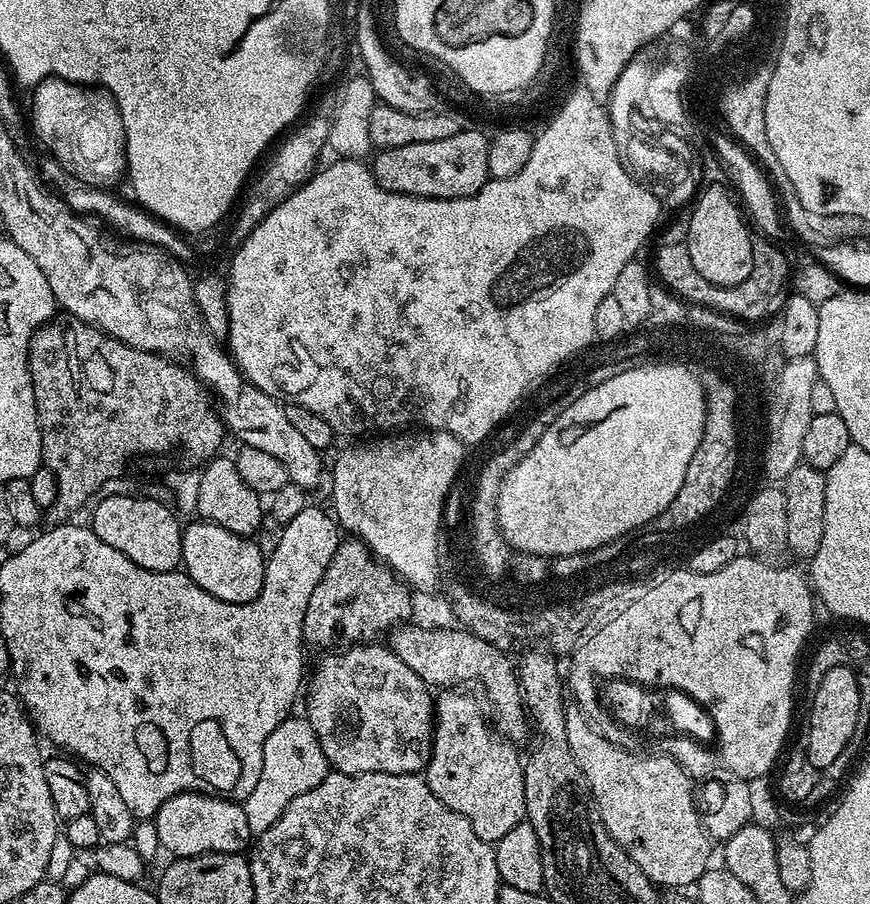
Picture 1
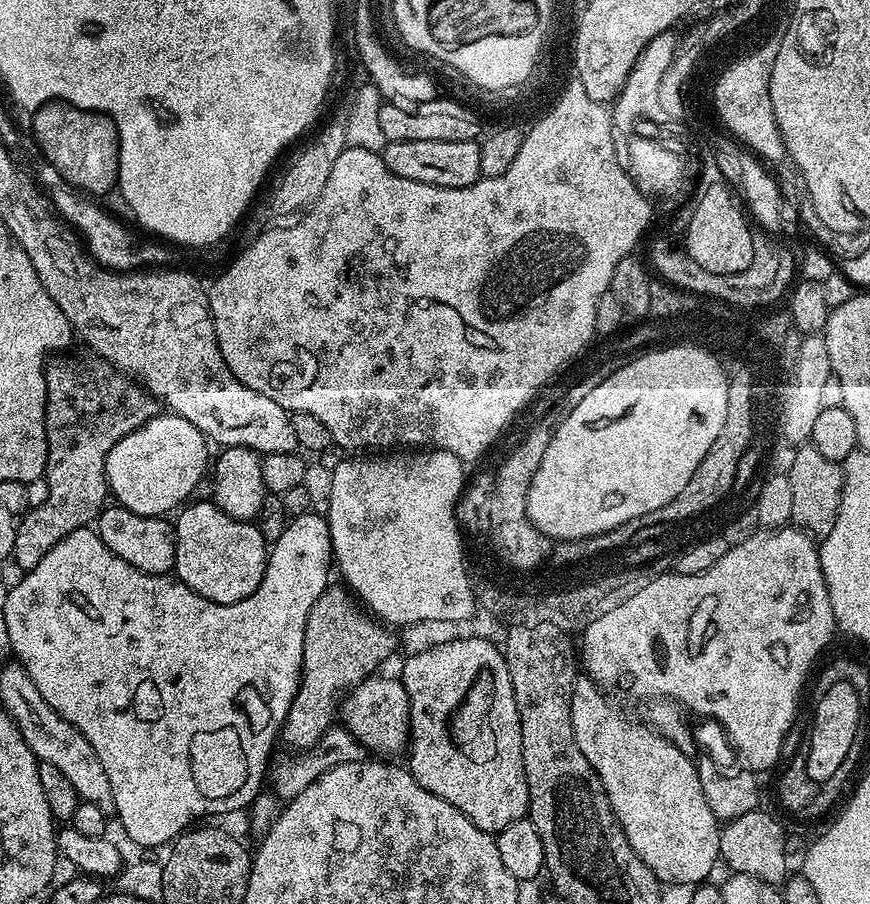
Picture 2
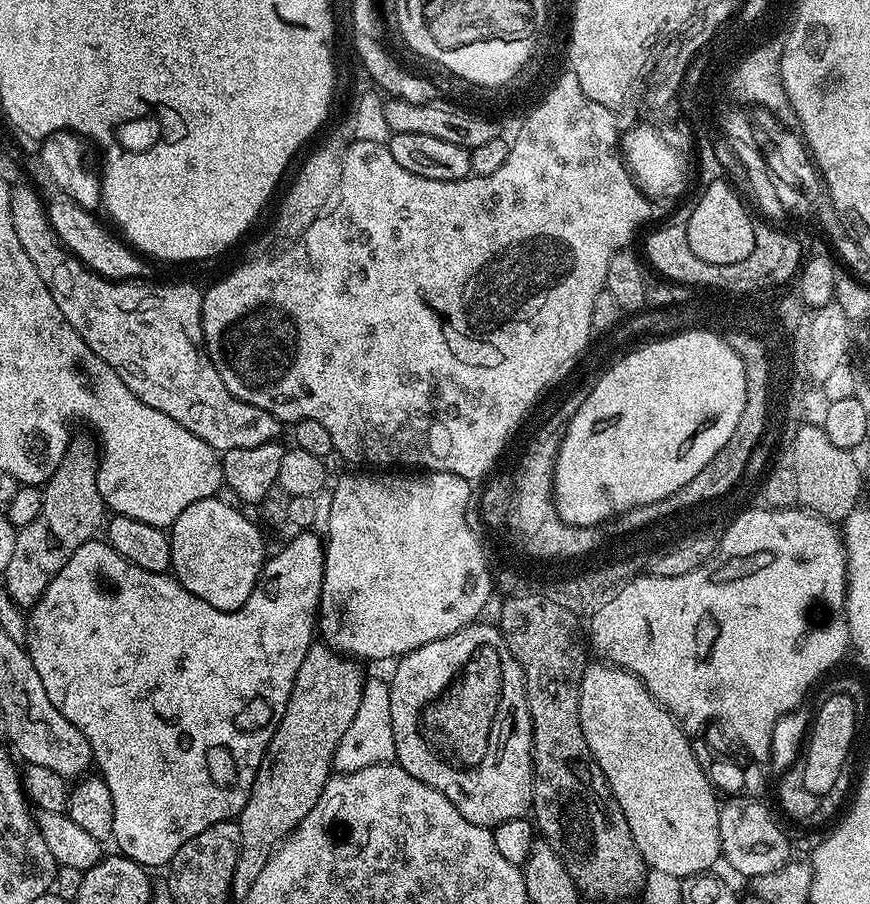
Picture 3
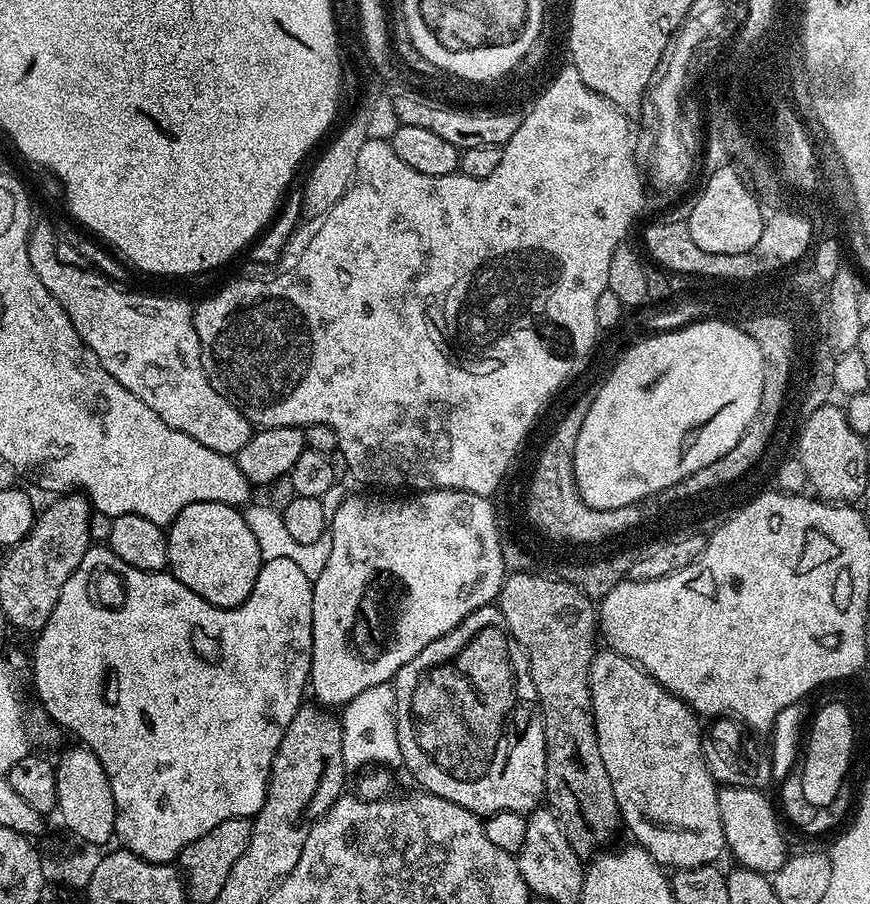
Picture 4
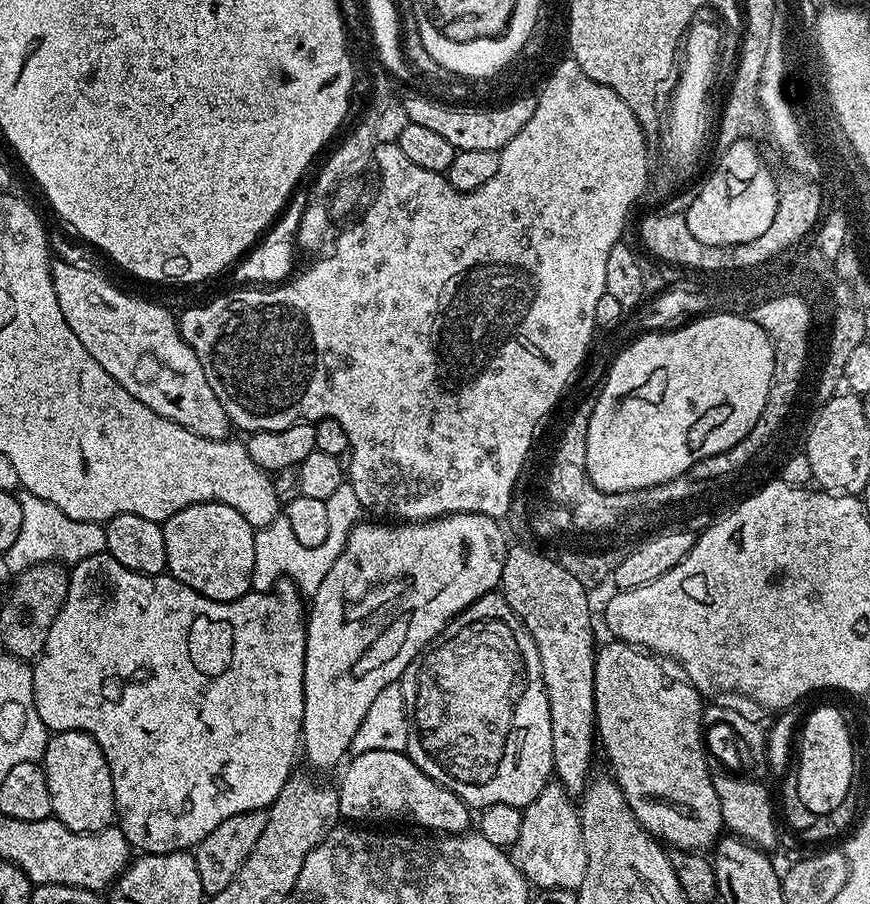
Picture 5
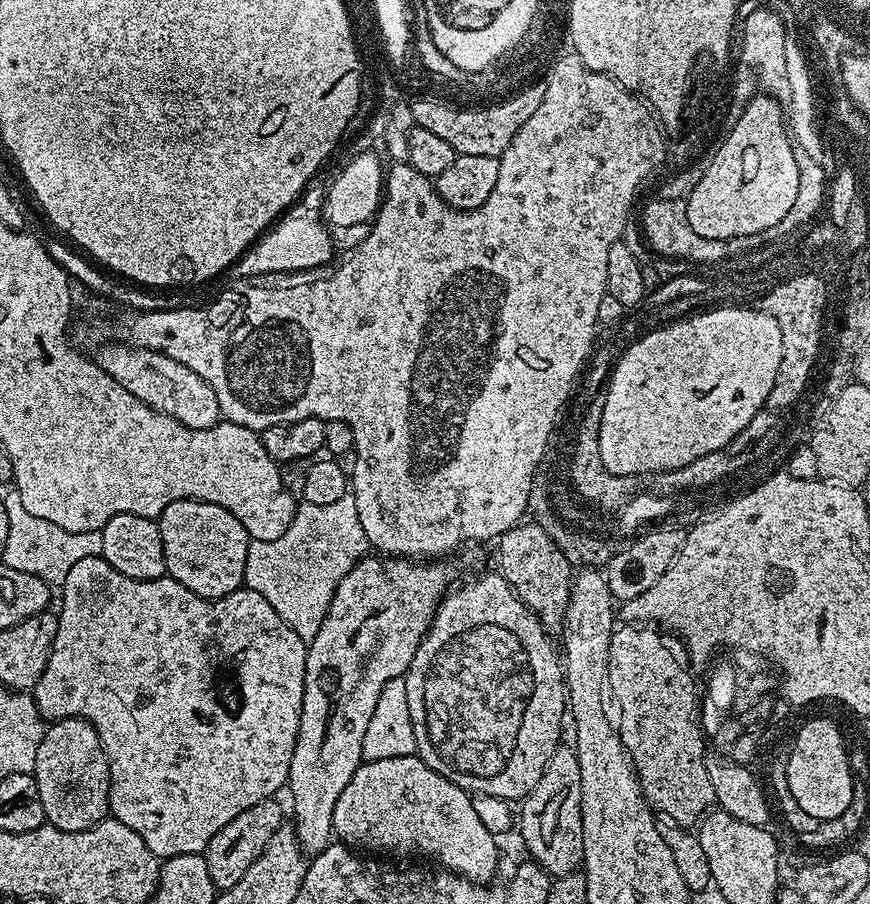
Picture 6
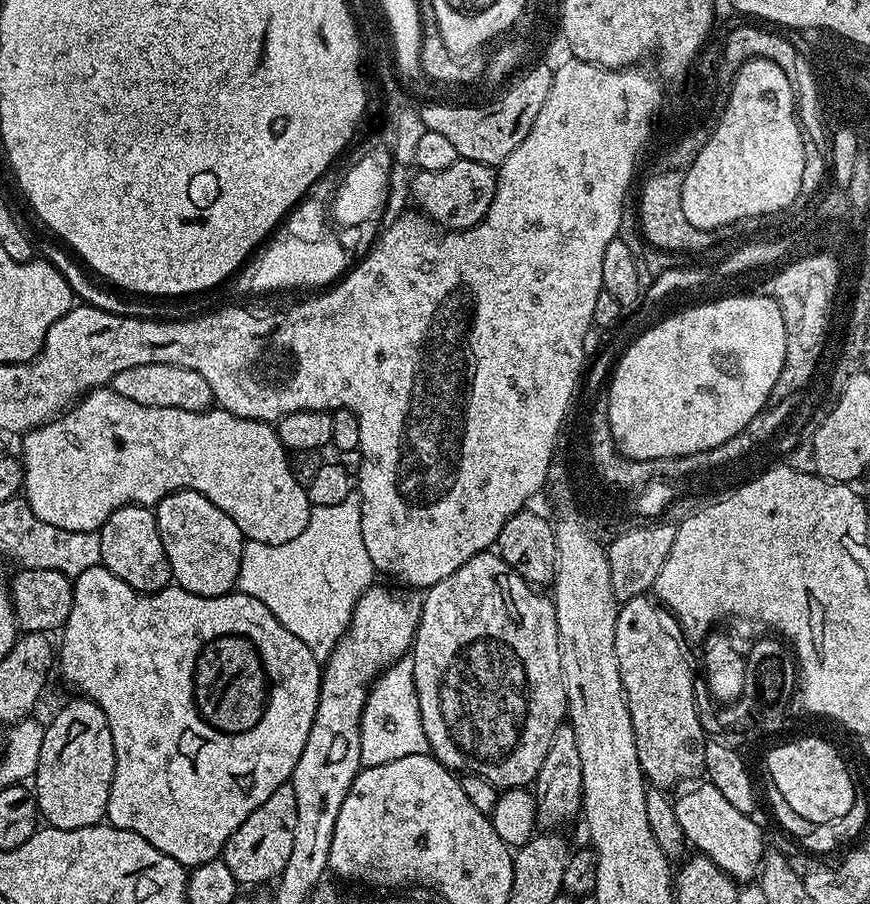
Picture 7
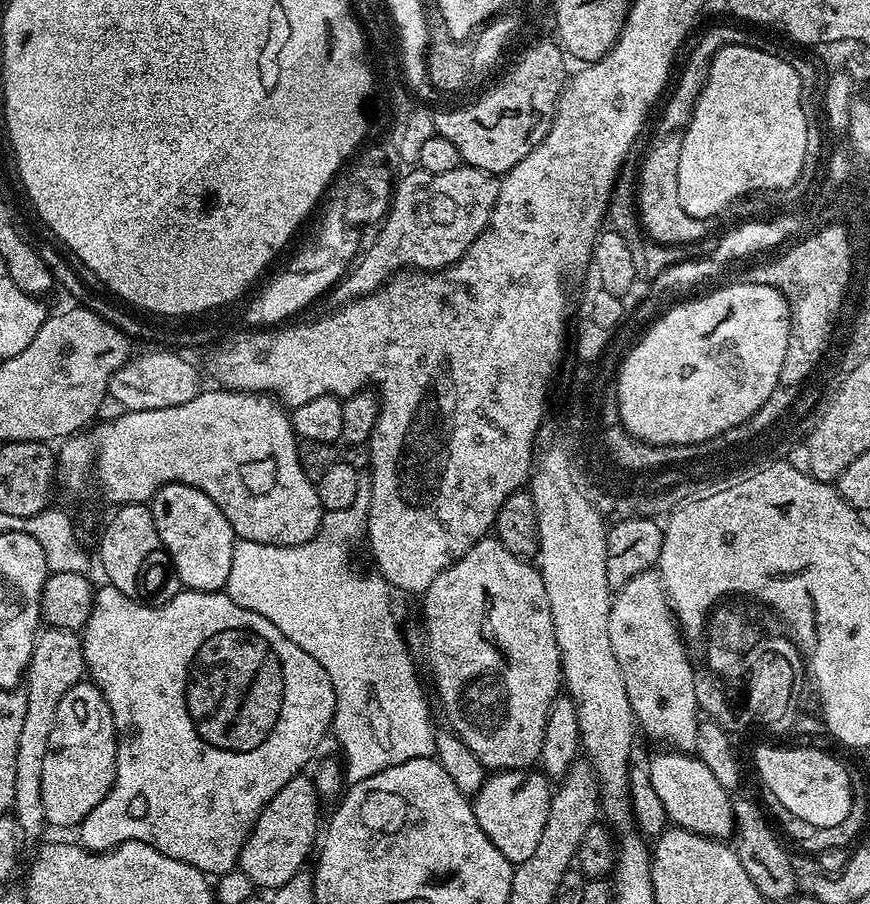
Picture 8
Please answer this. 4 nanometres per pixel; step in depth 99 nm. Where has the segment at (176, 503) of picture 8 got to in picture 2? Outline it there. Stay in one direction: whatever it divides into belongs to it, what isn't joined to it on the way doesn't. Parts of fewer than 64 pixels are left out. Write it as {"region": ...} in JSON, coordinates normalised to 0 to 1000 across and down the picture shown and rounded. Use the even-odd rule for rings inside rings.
{"region":[[[243,552],[221,556],[213,556],[200,571],[201,640],[232,657],[232,662],[241,662],[241,666],[268,668],[287,662],[306,635],[309,598],[301,595],[293,579],[264,573],[264,569],[255,565]]]}

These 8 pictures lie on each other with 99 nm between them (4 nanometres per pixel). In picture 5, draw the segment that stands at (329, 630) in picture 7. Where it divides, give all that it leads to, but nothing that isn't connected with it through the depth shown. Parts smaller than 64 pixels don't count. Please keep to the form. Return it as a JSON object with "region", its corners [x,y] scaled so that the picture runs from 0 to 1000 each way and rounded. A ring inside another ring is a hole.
{"region":[[[395,534],[379,546],[379,551],[374,553],[377,585],[376,594],[368,604],[353,607],[338,595],[338,590],[333,586],[333,579],[326,569],[310,576],[305,584],[293,585],[292,595],[292,631],[290,632],[290,650],[295,655],[309,654],[323,639],[330,639],[340,647],[346,656],[357,657],[370,648],[370,639],[379,635],[379,626],[393,613],[398,604],[398,595],[405,588],[405,583],[411,579],[416,571],[416,563],[411,555],[411,546],[407,546],[403,535]]]}

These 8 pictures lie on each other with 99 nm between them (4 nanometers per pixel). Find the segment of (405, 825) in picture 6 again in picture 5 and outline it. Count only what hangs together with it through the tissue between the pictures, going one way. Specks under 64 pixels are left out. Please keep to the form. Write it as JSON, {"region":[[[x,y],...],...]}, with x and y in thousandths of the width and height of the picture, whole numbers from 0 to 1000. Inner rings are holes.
{"region":[[[421,830],[421,834],[406,835],[394,850],[389,879],[391,900],[397,908],[466,907],[469,912],[479,912],[483,915],[479,917],[495,918],[501,923],[532,923],[539,919],[538,890],[499,865],[499,861],[480,852],[478,844],[464,832]]]}

